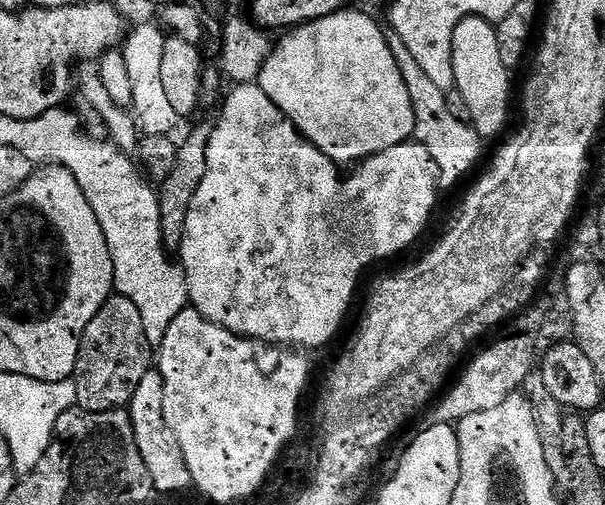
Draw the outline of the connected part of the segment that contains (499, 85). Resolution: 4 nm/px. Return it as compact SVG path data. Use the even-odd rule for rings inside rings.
M480 16L465 18L453 30L453 74L455 87L461 90L469 106L469 123L480 137L495 136L507 124L507 107L511 104L512 73L501 62L495 24Z

